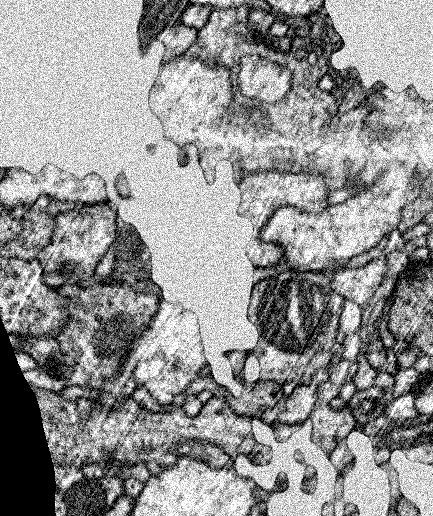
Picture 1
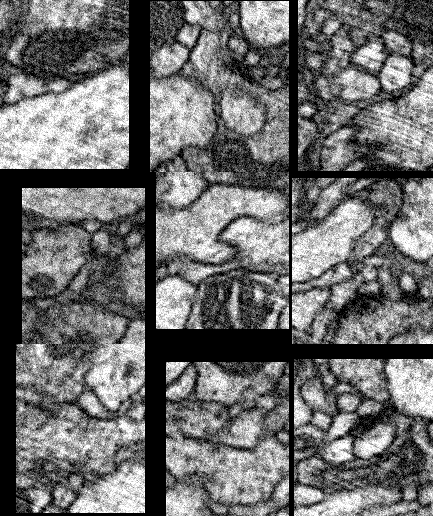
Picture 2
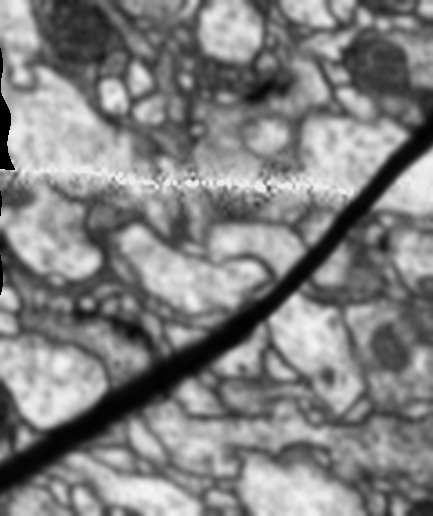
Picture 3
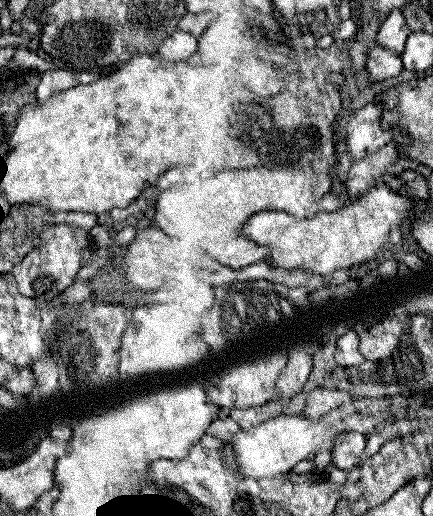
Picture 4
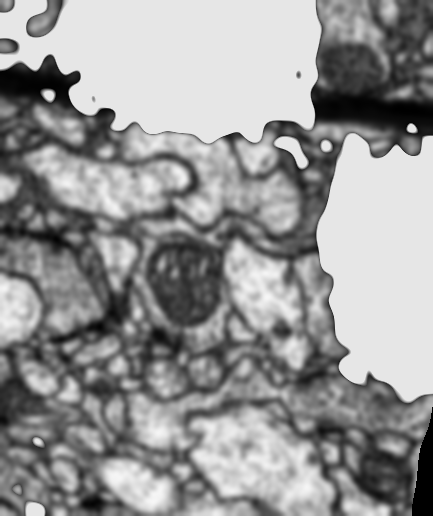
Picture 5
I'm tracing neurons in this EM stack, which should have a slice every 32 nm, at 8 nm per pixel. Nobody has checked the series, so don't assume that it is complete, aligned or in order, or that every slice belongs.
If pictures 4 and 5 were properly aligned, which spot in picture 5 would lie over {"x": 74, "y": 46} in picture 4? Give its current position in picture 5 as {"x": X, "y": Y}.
{"x": 358, "y": 74}

